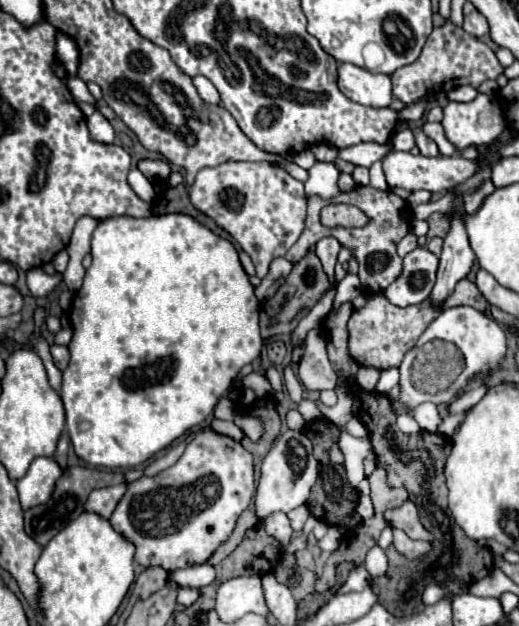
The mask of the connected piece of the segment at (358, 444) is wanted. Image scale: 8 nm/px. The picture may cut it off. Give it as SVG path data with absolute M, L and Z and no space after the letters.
M349 434L341 436L341 444L345 448L343 452L345 452L345 464L347 464L349 484L351 484L351 488L357 488L357 484L365 478L363 476L363 458L367 454L367 448L371 448L371 444L365 444L359 438L351 438L351 440L349 438L351 438Z

